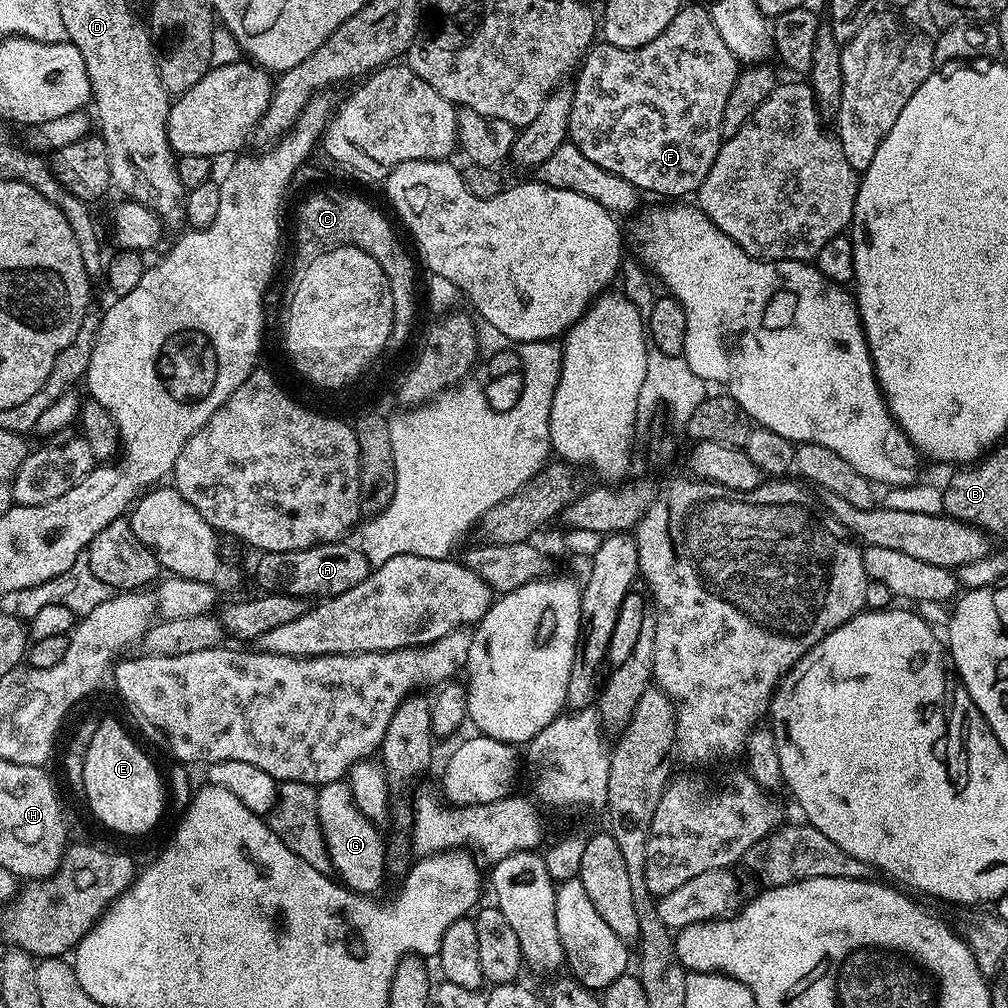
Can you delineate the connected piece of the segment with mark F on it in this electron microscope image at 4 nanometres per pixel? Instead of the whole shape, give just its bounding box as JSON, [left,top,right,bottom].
[567,3,738,198]

